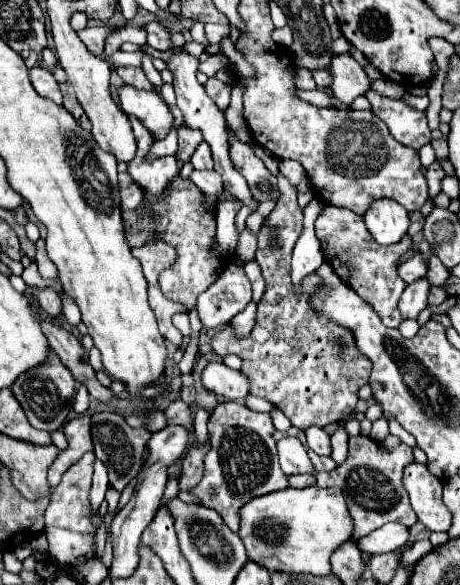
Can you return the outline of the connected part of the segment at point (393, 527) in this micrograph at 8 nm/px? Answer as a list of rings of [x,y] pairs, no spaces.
[[[391,522],[361,538],[357,546],[367,554],[381,554],[381,552],[391,552],[395,548],[401,548],[407,542],[407,538],[409,538],[409,528]]]

